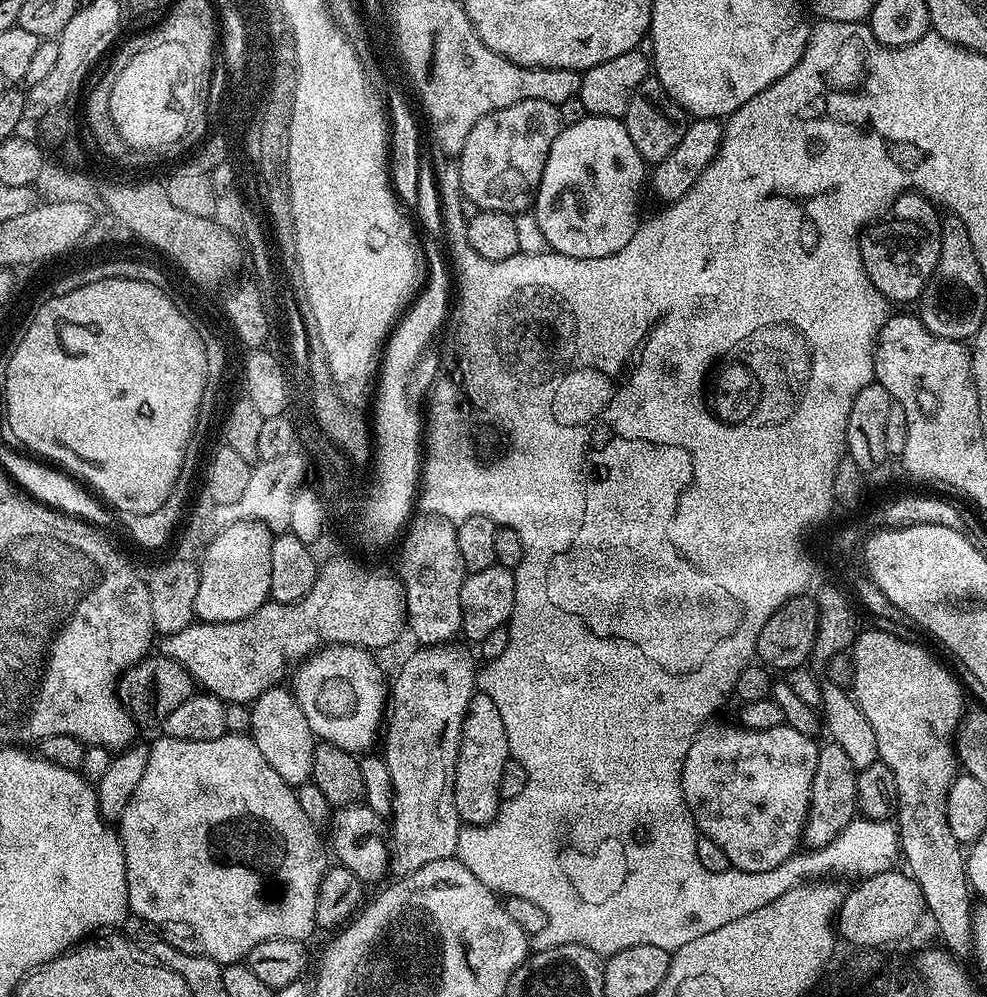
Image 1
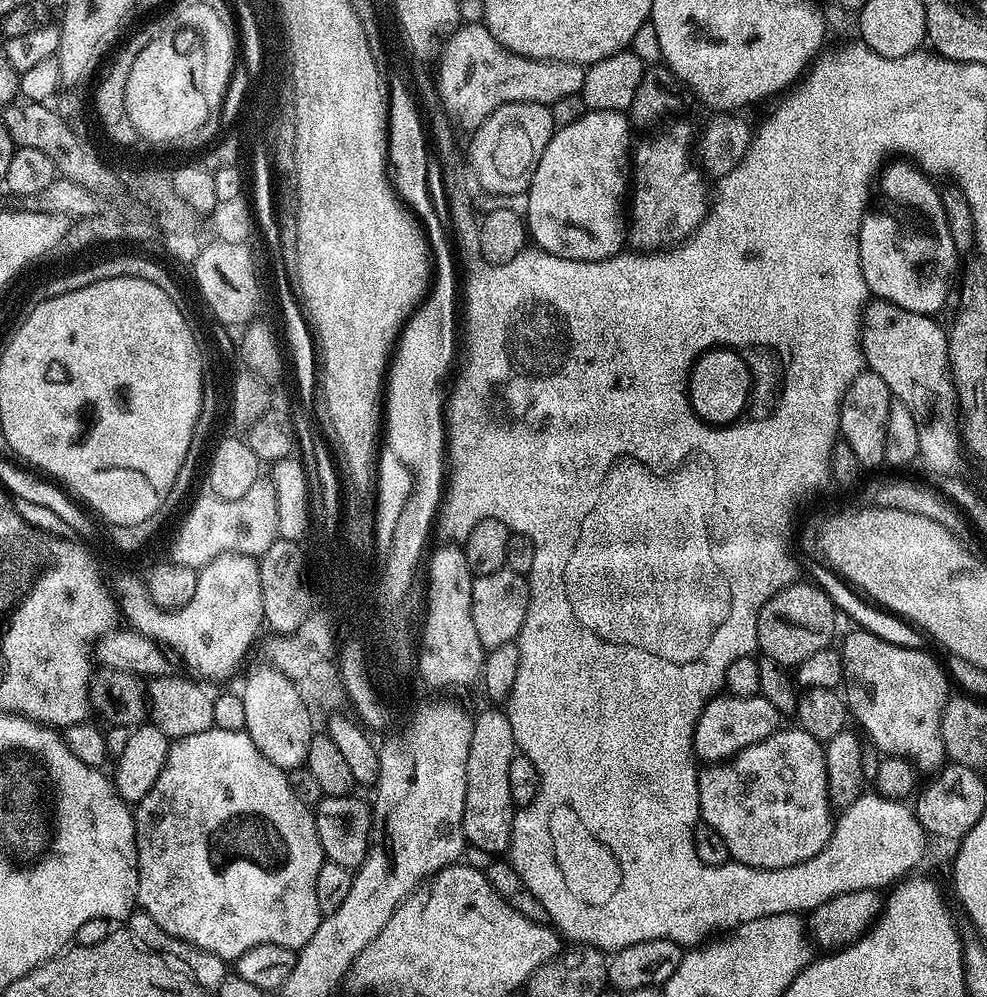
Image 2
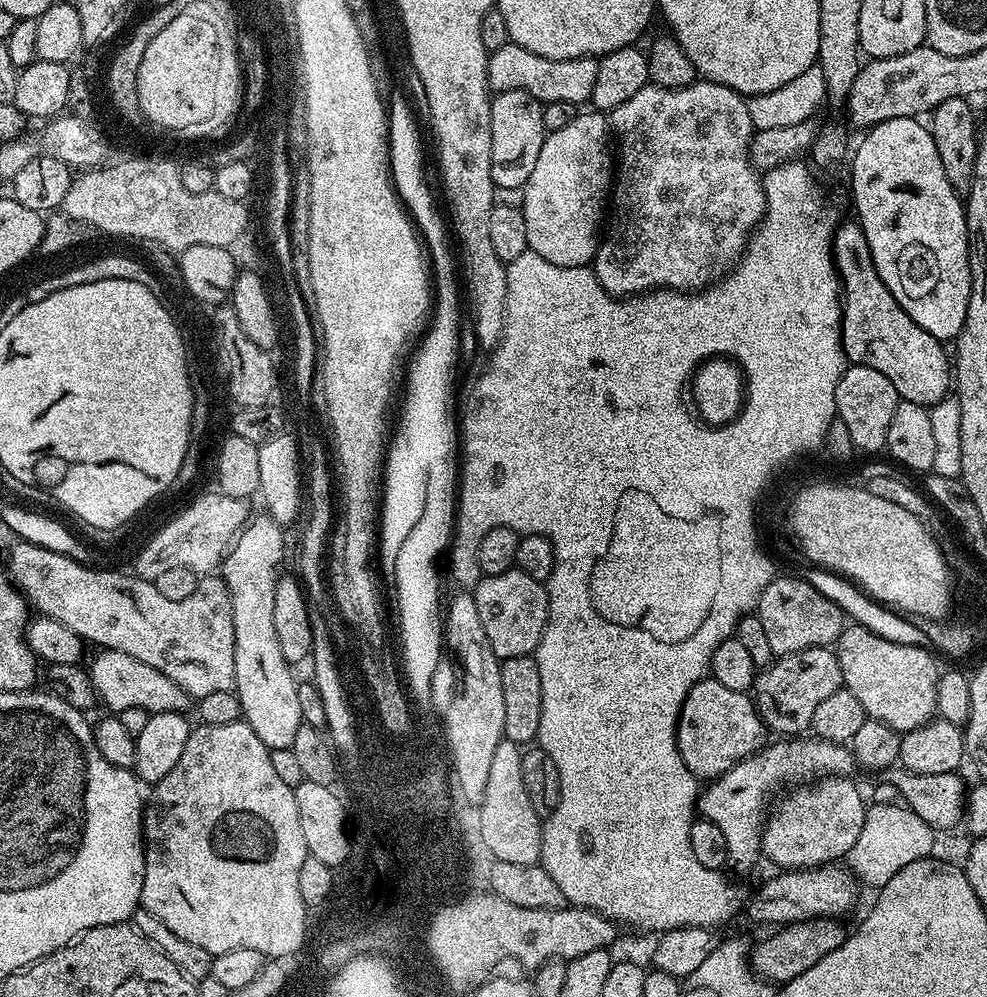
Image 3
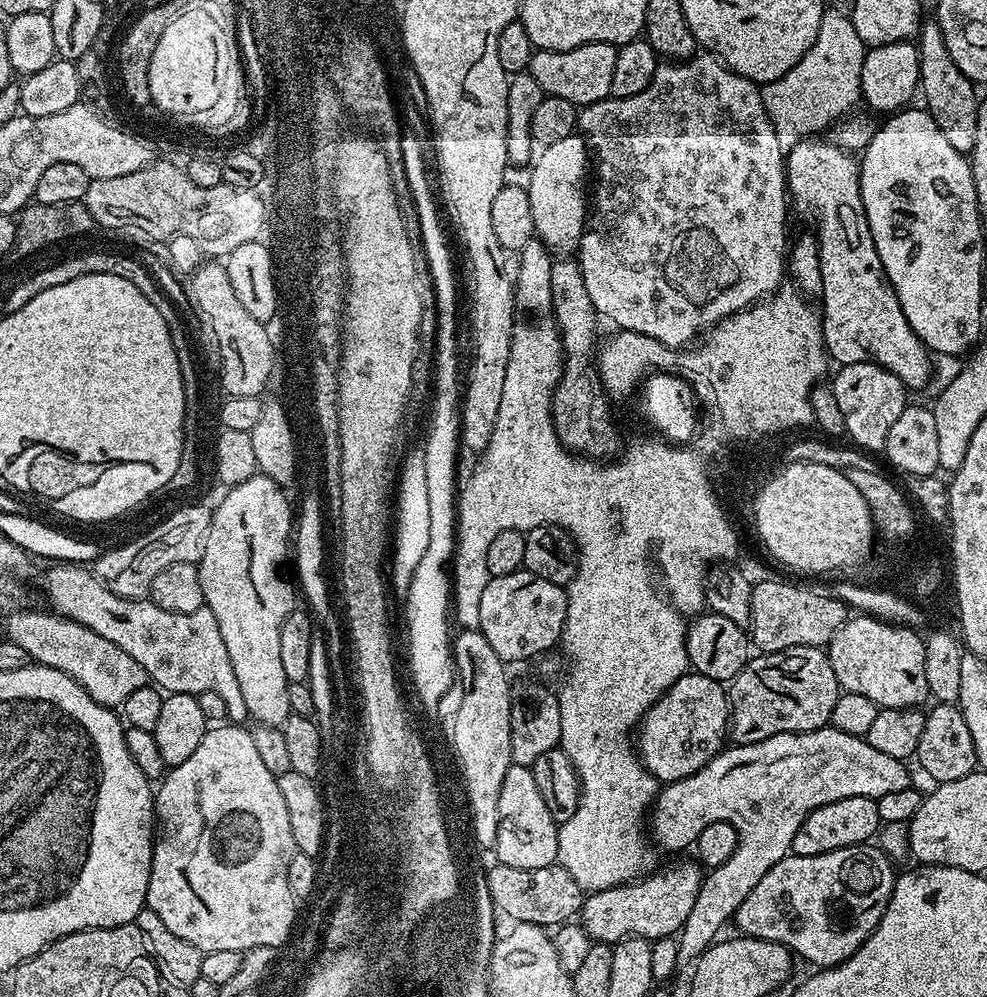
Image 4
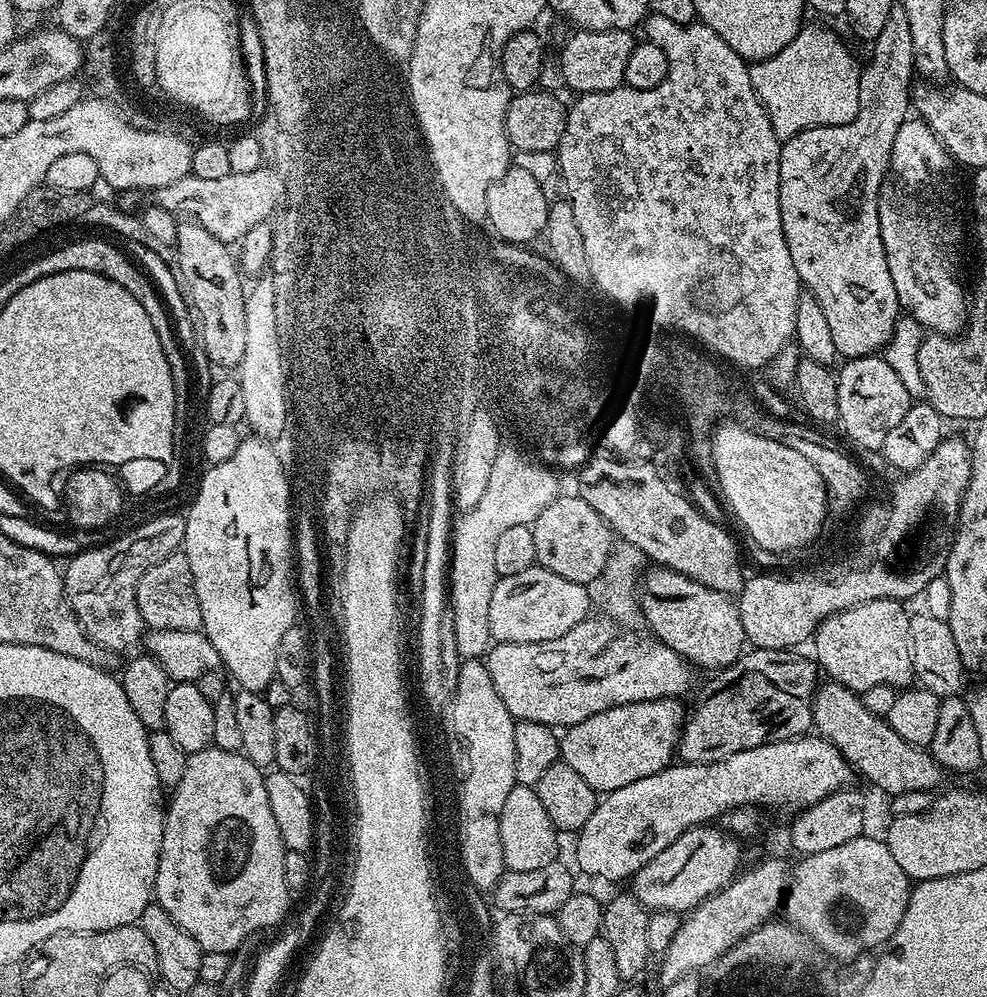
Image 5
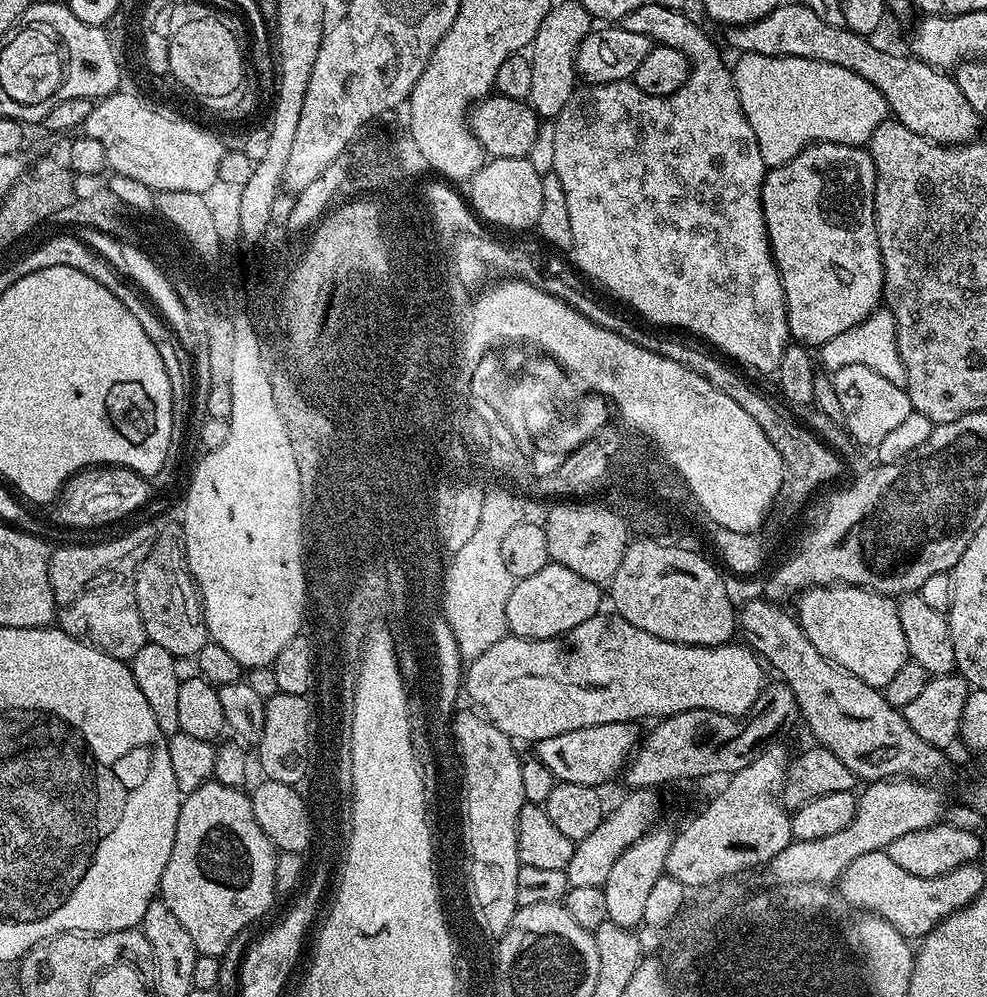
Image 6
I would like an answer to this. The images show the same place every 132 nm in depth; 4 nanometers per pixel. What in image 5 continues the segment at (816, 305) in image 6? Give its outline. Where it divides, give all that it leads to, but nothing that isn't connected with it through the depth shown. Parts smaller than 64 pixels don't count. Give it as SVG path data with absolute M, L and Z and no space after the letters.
M899 2L893 3L890 10L890 18L886 18L886 26L882 26L882 34L878 34L876 40L871 41L872 57L868 60L868 65L865 63L860 69L860 81L858 82L858 114L848 124L842 126L817 126L808 128L804 132L798 133L796 136L791 136L788 140L783 141L780 146L780 189L778 190L778 206L782 210L782 234L786 234L786 246L790 246L790 258L794 262L794 270L798 272L798 278L801 285L806 289L806 292L817 299L819 306L822 306L822 311L826 314L826 323L830 326L831 337L834 338L834 346L837 353L844 358L855 358L858 356L874 356L881 350L884 350L888 343L892 340L892 335L895 332L896 320L902 315L902 309L898 302L898 294L894 290L894 278L890 278L890 266L886 262L886 250L882 246L882 230L880 229L880 205L882 203L882 195L880 196L880 183L884 180L884 175L887 177L890 172L892 162L892 151L894 150L894 138L898 138L898 130L904 124L905 120L910 116L910 93L914 87L914 46L911 45L910 26L907 25L906 10L902 10Z

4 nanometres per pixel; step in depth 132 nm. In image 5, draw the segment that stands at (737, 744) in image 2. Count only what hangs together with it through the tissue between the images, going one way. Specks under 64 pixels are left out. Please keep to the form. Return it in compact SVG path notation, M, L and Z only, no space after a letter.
M664 697L661 700L630 702L626 706L614 706L610 710L602 710L602 714L594 714L586 718L586 722L578 722L563 729L560 736L560 760L578 773L598 794L607 794L622 786L630 786L630 782L638 782L638 778L650 778L650 774L658 774L673 763L680 747L680 731L686 727L686 708L680 705L679 699Z

